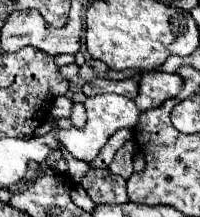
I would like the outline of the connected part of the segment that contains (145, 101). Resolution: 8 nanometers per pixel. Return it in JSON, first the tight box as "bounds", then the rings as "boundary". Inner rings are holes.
{"bounds":[134,72,182,112],"boundary":[[[146,72],[140,78],[140,90],[134,98],[140,112],[162,106],[168,98],[174,98],[182,88],[182,78],[178,74],[166,72]]]}

